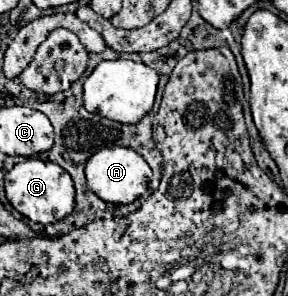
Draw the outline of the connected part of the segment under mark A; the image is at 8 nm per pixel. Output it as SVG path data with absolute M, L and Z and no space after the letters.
M108 147L108 149L100 149L96 151L88 163L86 163L86 181L88 187L106 203L114 203L114 205L122 205L122 203L132 203L136 201L142 193L146 193L148 189L148 177L152 175L152 169L148 167L148 163L142 159L142 155L138 155L132 149L126 147Z

